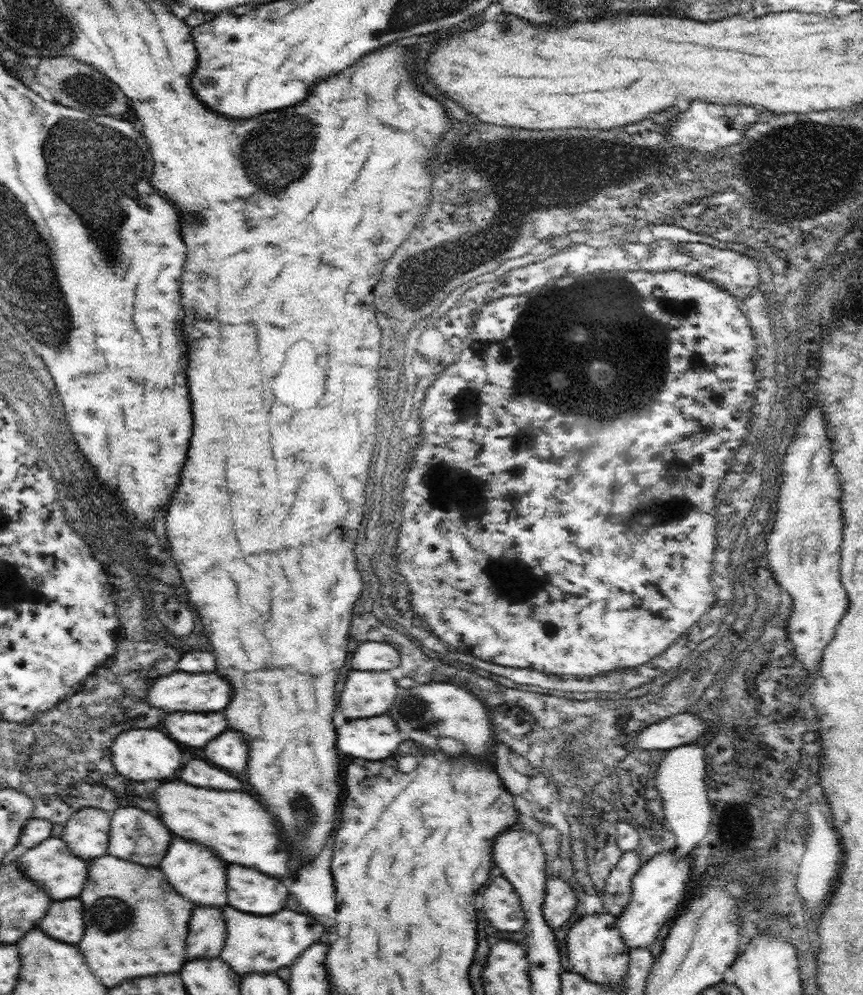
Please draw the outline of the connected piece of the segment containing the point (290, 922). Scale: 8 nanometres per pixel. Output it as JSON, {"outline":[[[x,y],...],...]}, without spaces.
{"outline":[[[226,906],[222,912],[228,934],[220,958],[241,977],[251,972],[274,973],[279,968],[290,966],[296,960],[296,956],[318,943],[324,932],[320,922],[294,910],[280,910],[270,916],[254,916]]]}

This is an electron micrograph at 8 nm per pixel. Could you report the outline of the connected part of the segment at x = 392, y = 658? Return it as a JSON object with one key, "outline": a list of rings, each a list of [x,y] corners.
{"outline":[[[366,641],[360,644],[356,654],[352,656],[352,666],[354,670],[392,670],[400,666],[399,652],[390,644],[380,644],[380,642]]]}

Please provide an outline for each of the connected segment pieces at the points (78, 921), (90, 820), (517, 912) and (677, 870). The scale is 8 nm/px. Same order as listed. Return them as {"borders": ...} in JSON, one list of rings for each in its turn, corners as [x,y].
{"borders":[[[[79,898],[52,902],[48,914],[37,921],[40,930],[50,934],[50,938],[74,945],[84,936],[83,904]]],[[[82,808],[72,814],[61,834],[72,854],[92,860],[108,852],[110,818],[98,808]]],[[[502,874],[484,892],[484,912],[498,930],[518,932],[525,928],[526,917],[519,894]]],[[[674,850],[660,852],[652,856],[638,869],[632,877],[632,894],[624,912],[617,918],[617,927],[620,929],[625,943],[630,950],[633,948],[650,948],[656,940],[659,930],[668,921],[672,921],[682,909],[682,902],[689,894],[690,884],[690,855],[676,856]]]]}

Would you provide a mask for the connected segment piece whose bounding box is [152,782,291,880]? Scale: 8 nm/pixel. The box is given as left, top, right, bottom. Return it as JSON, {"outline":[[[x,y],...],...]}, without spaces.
{"outline":[[[168,782],[154,790],[152,798],[162,810],[166,828],[186,840],[196,840],[210,846],[222,860],[256,868],[280,880],[291,876],[288,870],[288,846],[274,826],[272,814],[246,792],[206,790],[186,782]]]}

